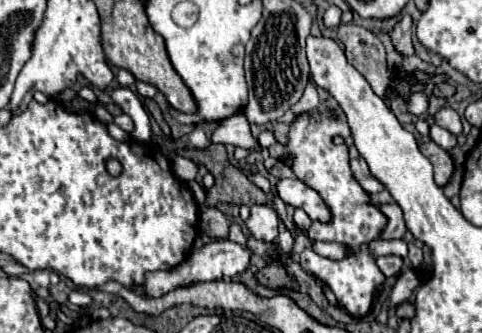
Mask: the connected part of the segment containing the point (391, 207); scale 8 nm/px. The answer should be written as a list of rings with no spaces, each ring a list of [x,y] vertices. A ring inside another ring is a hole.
[[[389,203],[389,205],[377,205],[379,211],[383,211],[383,215],[387,215],[387,223],[379,235],[379,239],[403,239],[407,227],[405,227],[405,219],[403,219],[403,211],[397,203]]]

